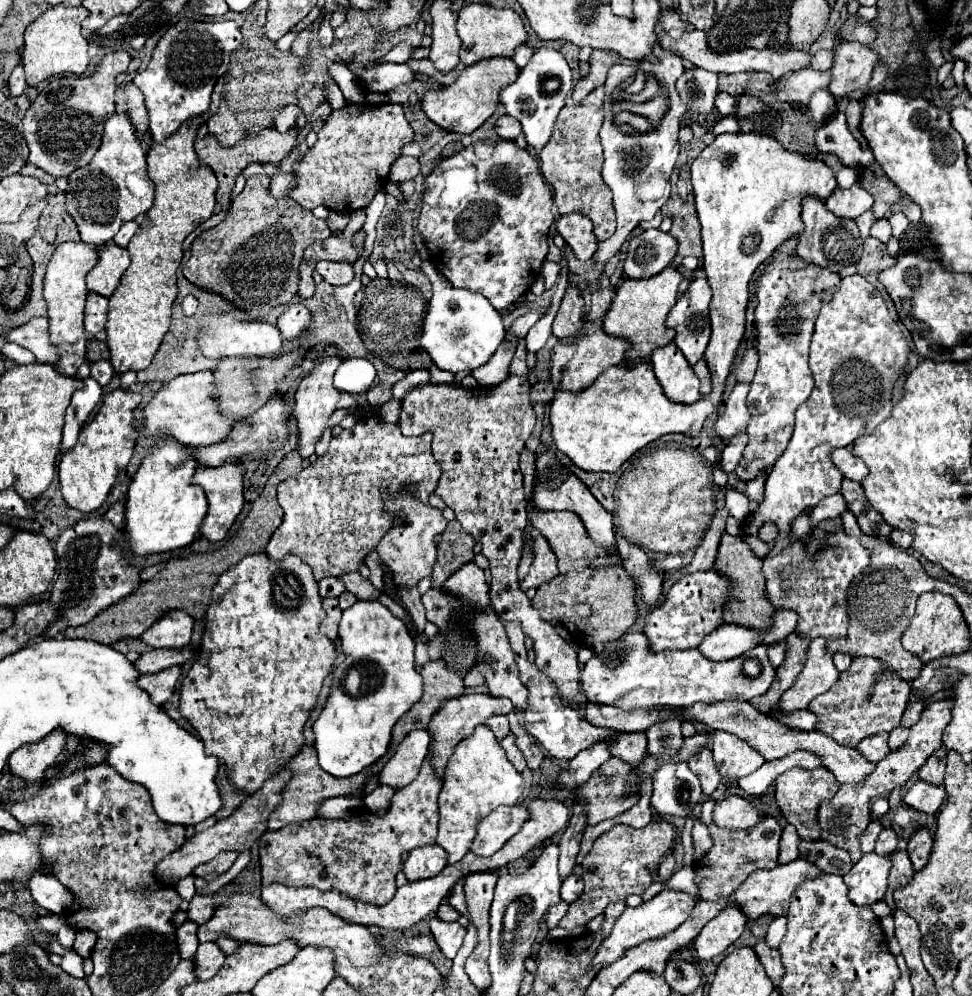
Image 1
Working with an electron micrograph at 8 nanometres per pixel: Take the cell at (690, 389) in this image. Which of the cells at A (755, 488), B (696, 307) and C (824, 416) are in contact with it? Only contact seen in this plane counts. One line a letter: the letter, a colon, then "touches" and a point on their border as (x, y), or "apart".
A: apart
B: touches (682, 353)
C: apart

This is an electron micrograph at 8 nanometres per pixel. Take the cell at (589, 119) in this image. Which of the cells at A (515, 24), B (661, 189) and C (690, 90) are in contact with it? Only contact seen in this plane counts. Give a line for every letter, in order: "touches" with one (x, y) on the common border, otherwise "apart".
A: apart
B: touches (602, 176)
C: apart

